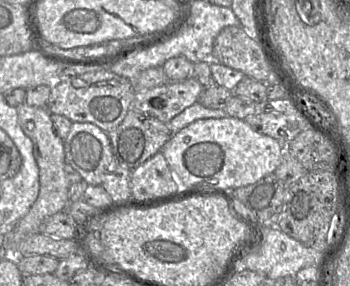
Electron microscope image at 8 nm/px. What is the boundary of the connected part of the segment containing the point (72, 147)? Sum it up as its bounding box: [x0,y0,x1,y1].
[63,122,114,186]

